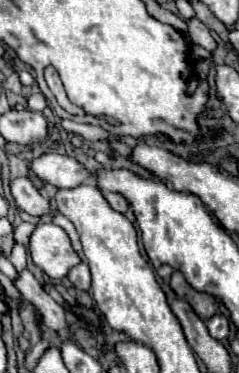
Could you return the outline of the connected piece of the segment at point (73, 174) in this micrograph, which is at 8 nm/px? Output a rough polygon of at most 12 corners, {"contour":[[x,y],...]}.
{"contour":[[56,152],[34,158],[42,182],[76,188],[90,172],[76,158]]}

